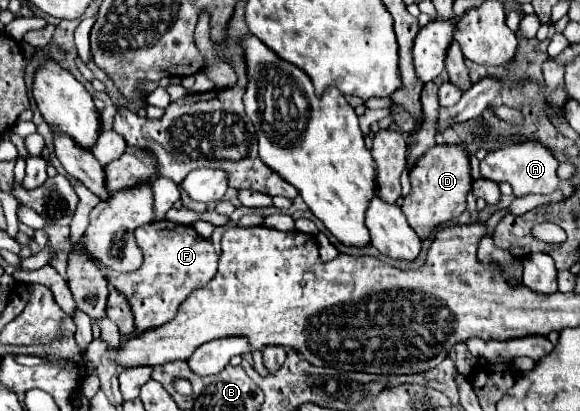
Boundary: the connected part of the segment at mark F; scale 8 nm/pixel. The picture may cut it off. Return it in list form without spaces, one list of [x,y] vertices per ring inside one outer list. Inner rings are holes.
[[[172,221],[142,225],[134,231],[134,239],[144,255],[140,269],[130,273],[116,273],[100,261],[96,261],[96,265],[104,271],[108,283],[114,285],[114,289],[128,299],[134,313],[136,331],[144,333],[152,327],[168,323],[176,315],[178,305],[214,277],[218,267],[218,255],[214,253],[212,243],[200,237],[190,225],[178,225]]]

